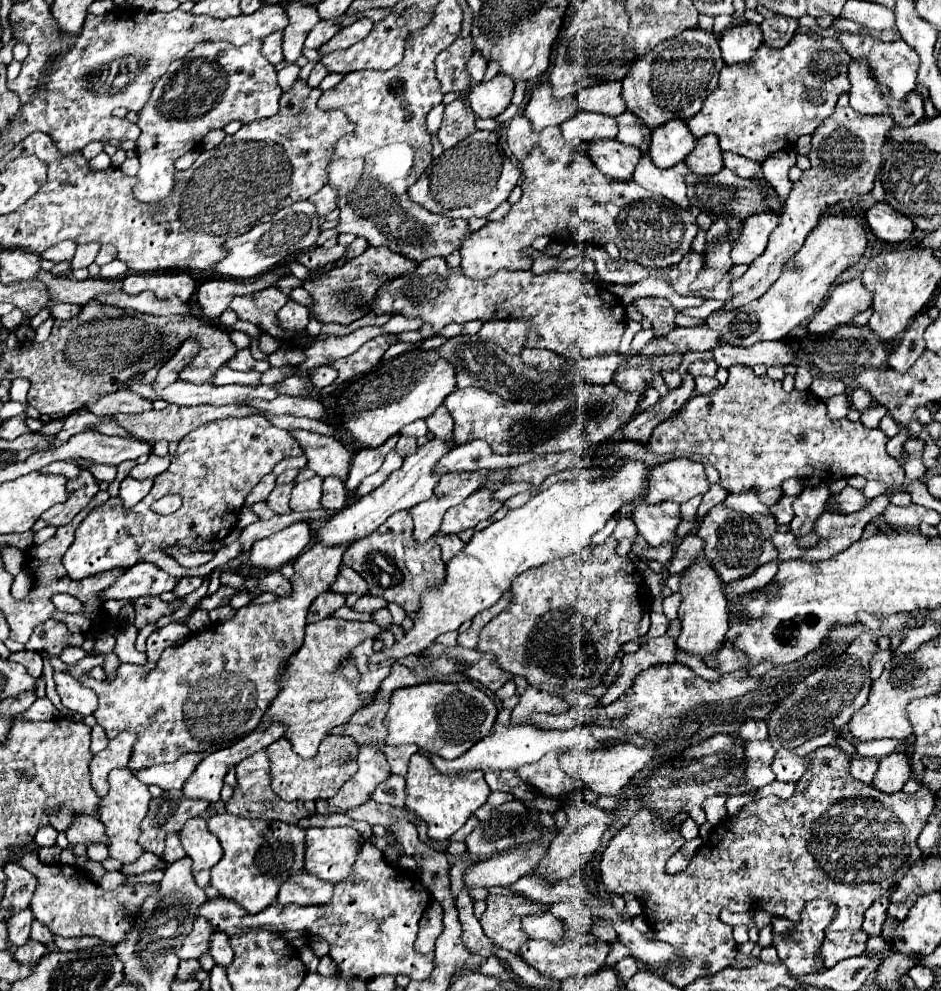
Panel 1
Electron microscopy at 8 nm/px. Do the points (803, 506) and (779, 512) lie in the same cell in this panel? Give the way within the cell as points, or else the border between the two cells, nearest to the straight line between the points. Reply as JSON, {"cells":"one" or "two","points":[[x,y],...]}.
{"cells":"two","points":[[789,525],[792,522],[792,519],[794,518],[793,502],[795,501],[796,497]]}

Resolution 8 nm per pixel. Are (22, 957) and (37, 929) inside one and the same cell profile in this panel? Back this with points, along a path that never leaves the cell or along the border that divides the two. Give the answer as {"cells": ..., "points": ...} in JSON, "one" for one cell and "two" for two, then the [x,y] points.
{"cells":"two","points":[[30,939],[39,941],[48,948]]}

